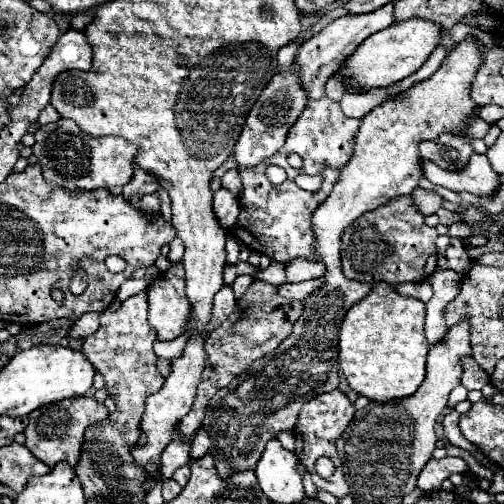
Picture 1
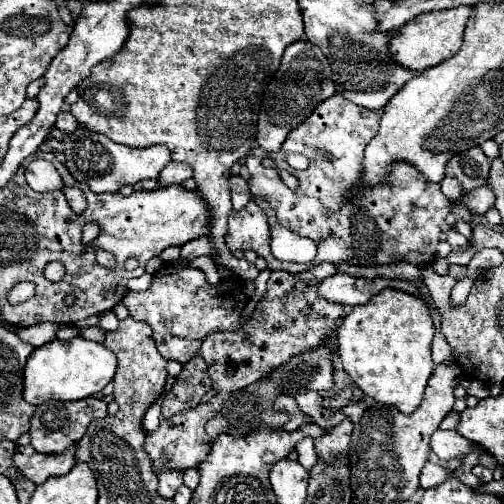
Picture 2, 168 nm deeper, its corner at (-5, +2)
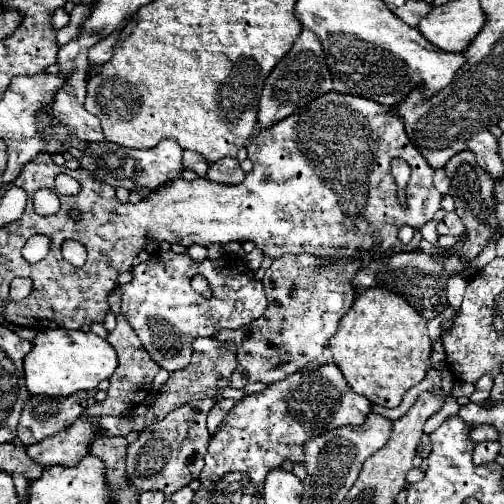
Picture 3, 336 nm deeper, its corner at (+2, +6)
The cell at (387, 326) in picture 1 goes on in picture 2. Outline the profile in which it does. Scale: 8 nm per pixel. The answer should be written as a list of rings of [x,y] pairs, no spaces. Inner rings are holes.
[[[387,288],[367,304],[355,306],[337,328],[337,348],[345,372],[379,404],[393,404],[411,414],[423,400],[423,390],[433,374],[431,340],[435,326],[425,302],[407,292]]]

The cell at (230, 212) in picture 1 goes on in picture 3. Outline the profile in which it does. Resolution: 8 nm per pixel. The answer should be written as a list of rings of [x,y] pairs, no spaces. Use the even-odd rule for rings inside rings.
[[[222,158],[220,162],[210,164],[206,178],[222,184],[240,184],[244,180],[244,172],[236,158]]]

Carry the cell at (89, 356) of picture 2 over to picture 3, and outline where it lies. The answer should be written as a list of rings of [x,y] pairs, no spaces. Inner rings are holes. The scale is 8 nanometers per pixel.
[[[42,330],[32,344],[32,352],[24,358],[24,378],[30,394],[70,396],[80,390],[94,390],[102,380],[110,378],[118,366],[116,350],[108,340],[94,332],[82,330]]]

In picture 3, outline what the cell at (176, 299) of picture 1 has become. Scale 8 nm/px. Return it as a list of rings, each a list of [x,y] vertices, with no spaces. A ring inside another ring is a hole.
[[[158,250],[150,256],[150,260],[140,262],[138,266],[134,266],[132,270],[134,278],[130,284],[120,286],[122,288],[122,316],[128,320],[128,324],[134,328],[134,332],[138,334],[144,350],[150,354],[150,358],[164,370],[174,372],[180,368],[186,368],[190,364],[190,358],[194,354],[192,350],[192,342],[200,336],[216,336],[220,330],[230,328],[230,330],[238,330],[248,322],[254,322],[256,318],[260,318],[268,306],[266,294],[264,294],[264,286],[260,280],[256,280],[254,272],[246,266],[246,262],[240,256],[234,254],[224,254],[216,260],[202,260],[196,262],[192,260],[186,252],[184,254],[176,254],[172,250]],[[200,274],[208,280],[208,286],[212,288],[214,296],[210,300],[206,300],[202,294],[198,294],[192,286],[190,280]]]

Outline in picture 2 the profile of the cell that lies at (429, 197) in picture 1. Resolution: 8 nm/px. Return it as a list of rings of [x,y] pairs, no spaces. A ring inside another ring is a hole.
[[[483,186],[483,188],[471,190],[471,194],[463,192],[457,202],[463,204],[471,214],[485,214],[493,206],[495,194],[487,186]]]

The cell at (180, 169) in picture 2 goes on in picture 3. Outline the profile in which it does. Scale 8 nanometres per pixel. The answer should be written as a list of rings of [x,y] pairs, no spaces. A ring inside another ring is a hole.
[[[184,152],[184,168],[194,170],[198,176],[206,176],[208,166],[210,166],[210,162],[206,158],[202,158],[200,154],[196,154],[196,152]]]

